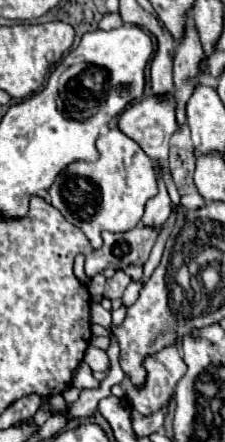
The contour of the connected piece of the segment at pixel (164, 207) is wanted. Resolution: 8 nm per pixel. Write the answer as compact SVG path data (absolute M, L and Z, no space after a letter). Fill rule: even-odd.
M157 169L157 183L159 183L159 193L147 201L147 207L145 207L145 215L143 215L143 223L145 225L153 225L153 227L159 227L161 223L165 223L171 215L171 199L169 199L169 193L167 193L167 187L165 187L165 179L163 179L163 173Z

